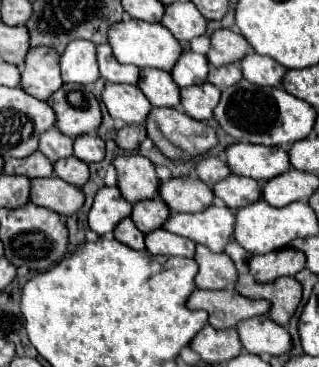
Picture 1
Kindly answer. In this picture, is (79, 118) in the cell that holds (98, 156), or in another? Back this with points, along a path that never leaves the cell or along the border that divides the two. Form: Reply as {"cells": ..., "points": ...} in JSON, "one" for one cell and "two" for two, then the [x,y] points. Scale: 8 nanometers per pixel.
{"cells":"two","points":[[74,139],[78,138],[78,136],[83,136],[84,134],[97,133]]}

